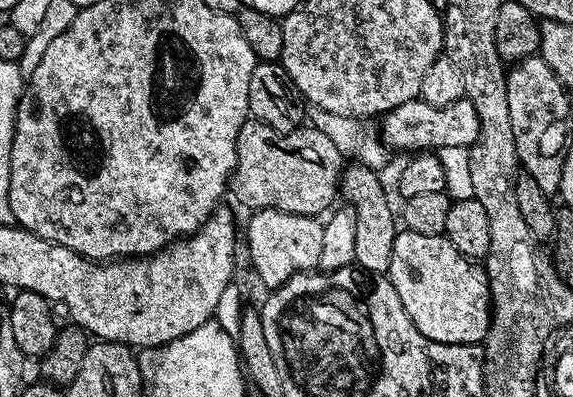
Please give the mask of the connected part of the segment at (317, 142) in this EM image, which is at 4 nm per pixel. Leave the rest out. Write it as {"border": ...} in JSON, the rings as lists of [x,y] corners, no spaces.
{"border":[[[248,121],[237,137],[235,167],[231,170],[229,195],[252,212],[261,209],[277,209],[285,213],[297,213],[312,217],[322,216],[322,211],[340,194],[339,181],[344,168],[339,147],[323,131],[304,125],[293,131],[278,131],[258,121]]]}

